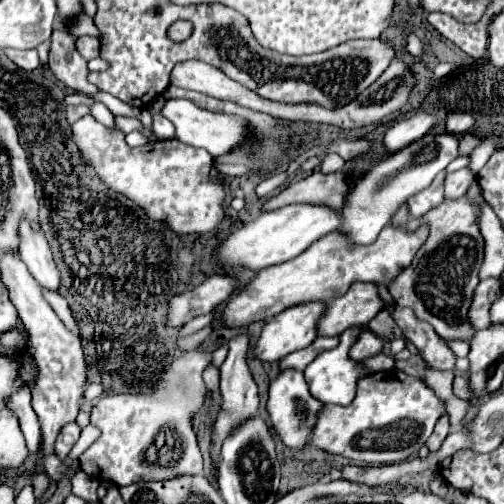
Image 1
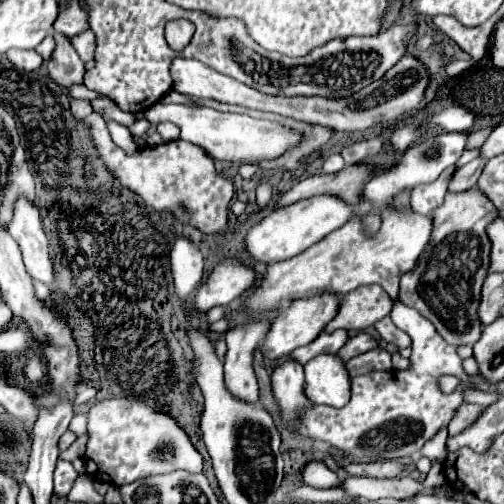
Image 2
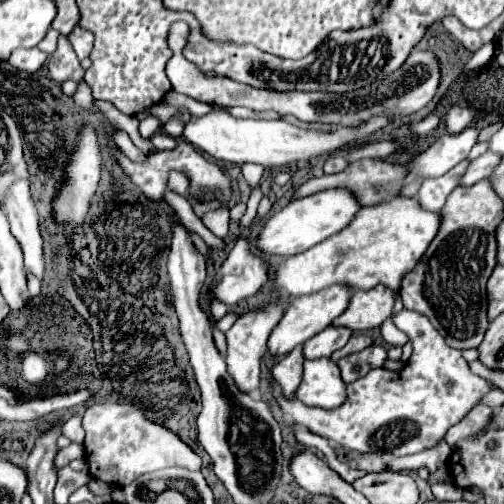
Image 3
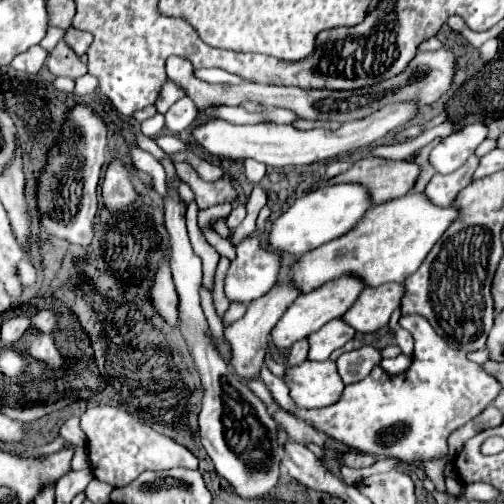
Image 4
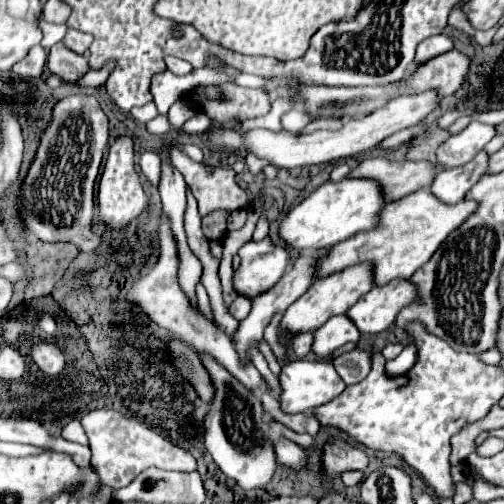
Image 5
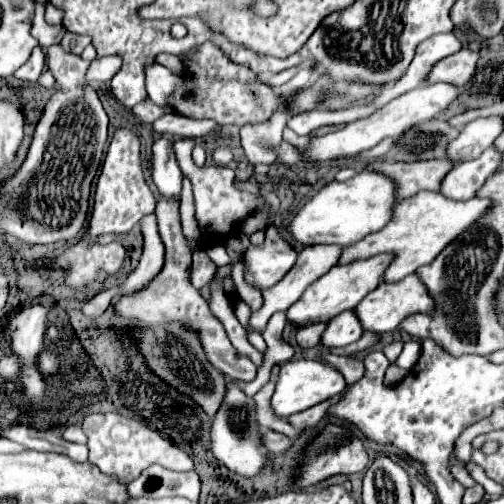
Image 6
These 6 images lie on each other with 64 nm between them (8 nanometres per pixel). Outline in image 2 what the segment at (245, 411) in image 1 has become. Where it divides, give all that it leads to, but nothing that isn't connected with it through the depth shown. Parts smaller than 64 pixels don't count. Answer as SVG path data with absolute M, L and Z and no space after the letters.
M256 318L234 326L224 336L228 344L228 352L224 356L226 386L234 396L248 402L258 402L258 380L252 362L254 352L264 344L270 324L272 322L266 318Z

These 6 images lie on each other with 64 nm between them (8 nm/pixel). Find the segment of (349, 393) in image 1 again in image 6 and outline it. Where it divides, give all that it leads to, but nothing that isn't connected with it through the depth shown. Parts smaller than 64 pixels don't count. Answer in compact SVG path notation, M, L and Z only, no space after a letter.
M298 358L298 360L288 360L282 364L280 368L280 376L278 376L278 384L276 390L272 394L272 410L276 416L280 418L288 418L296 412L302 412L326 398L338 396L346 390L346 380L344 376L332 368L326 362L320 360L310 360L310 358Z

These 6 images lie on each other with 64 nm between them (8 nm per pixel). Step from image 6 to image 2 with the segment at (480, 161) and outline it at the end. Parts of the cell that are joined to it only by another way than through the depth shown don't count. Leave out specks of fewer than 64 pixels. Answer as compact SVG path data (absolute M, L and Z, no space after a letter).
M456 166L452 168L446 168L438 180L430 182L430 184L420 184L412 190L412 198L410 198L410 204L414 208L414 212L420 212L420 214L432 214L442 202L444 202L444 196L448 192L448 184L452 180L456 172Z

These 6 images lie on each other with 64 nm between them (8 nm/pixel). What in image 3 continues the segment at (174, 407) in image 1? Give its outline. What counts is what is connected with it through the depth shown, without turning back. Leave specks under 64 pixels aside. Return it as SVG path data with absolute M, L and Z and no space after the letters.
M92 404L83 415L82 426L90 474L112 486L126 486L146 472L156 472L168 466L200 470L202 460L198 454L194 454L174 432L150 422L144 412L132 404Z

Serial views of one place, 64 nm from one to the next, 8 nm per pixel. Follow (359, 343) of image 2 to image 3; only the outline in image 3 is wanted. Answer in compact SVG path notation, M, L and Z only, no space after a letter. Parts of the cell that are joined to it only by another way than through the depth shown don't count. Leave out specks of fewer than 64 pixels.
M364 334L353 335L348 344L344 346L344 348L340 348L340 350L336 350L330 358L332 360L340 360L340 358L344 358L344 356L348 356L348 354L352 354L352 352L358 352L358 350L362 350L362 348L366 348L366 346L370 346L372 344L372 340Z

